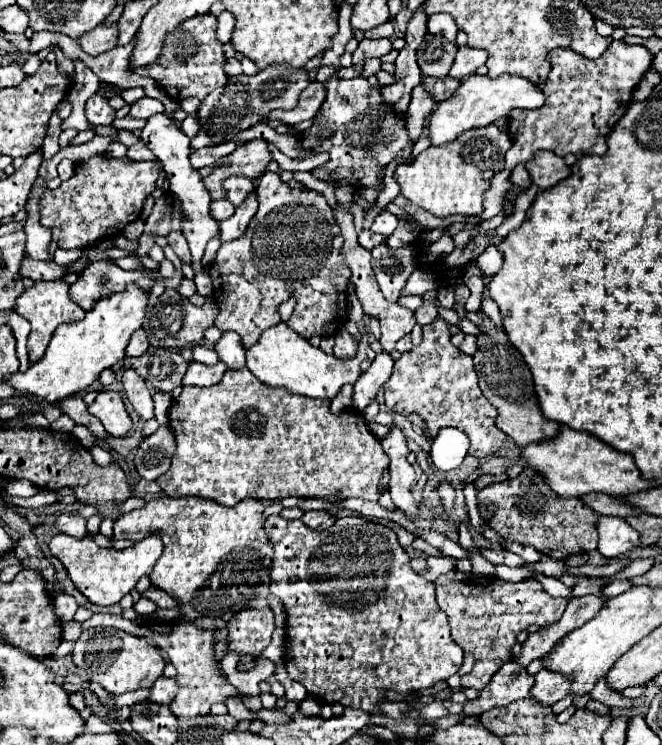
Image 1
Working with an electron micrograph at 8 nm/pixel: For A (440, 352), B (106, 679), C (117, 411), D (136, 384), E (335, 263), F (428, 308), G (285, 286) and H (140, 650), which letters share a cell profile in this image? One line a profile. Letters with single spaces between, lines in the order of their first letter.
A
B H
C
D
E G
F

